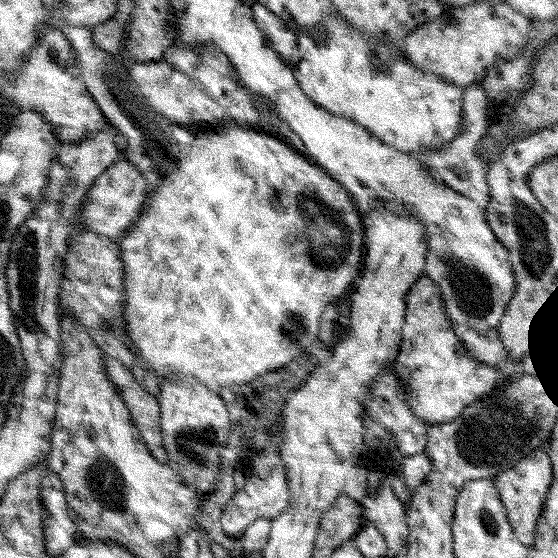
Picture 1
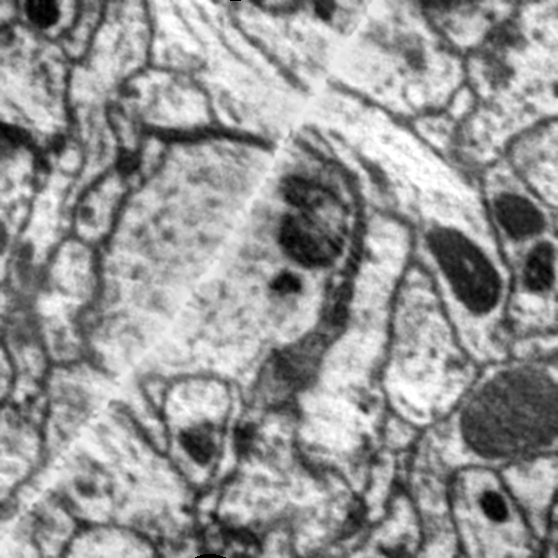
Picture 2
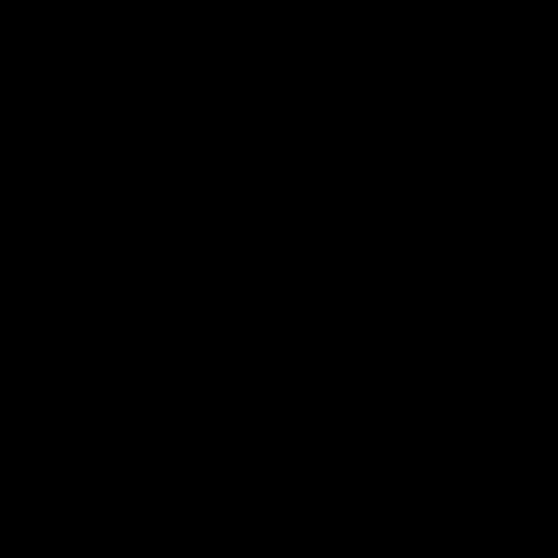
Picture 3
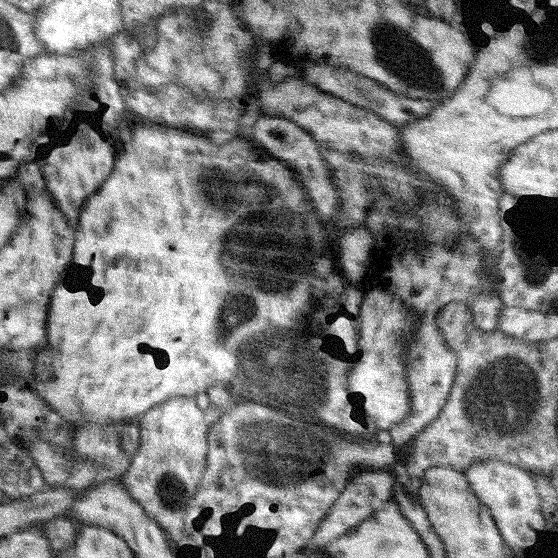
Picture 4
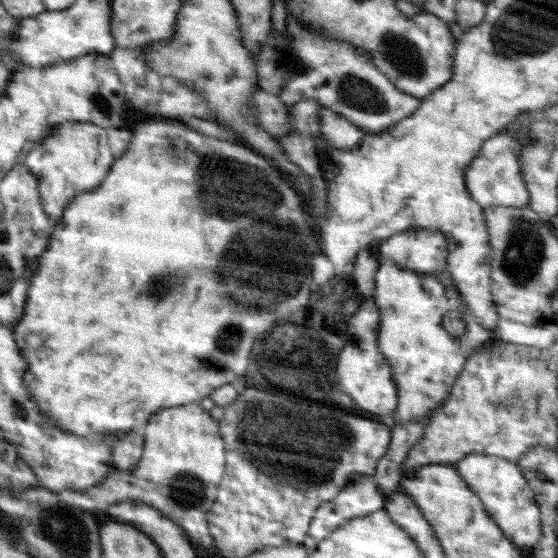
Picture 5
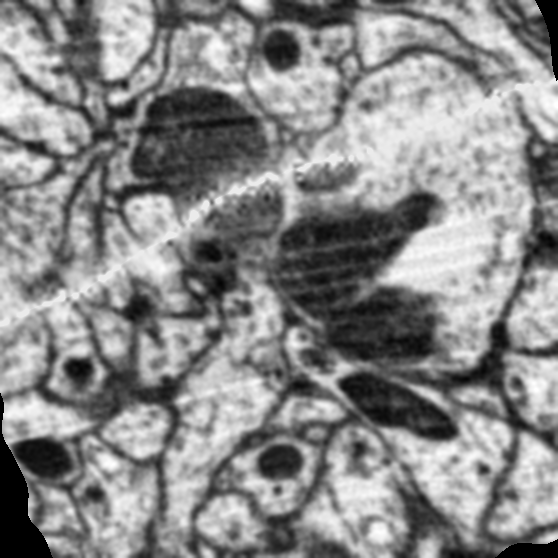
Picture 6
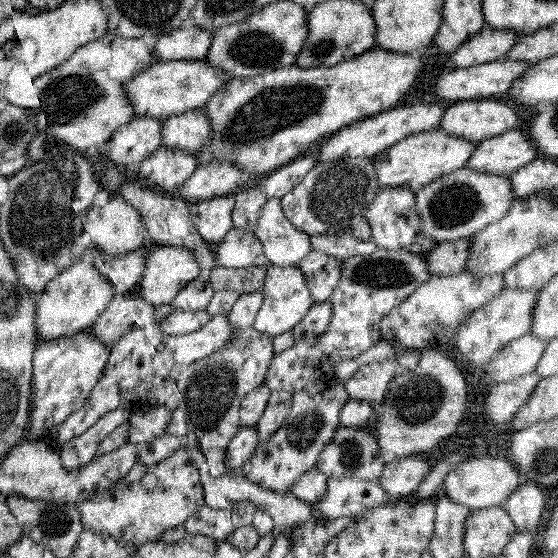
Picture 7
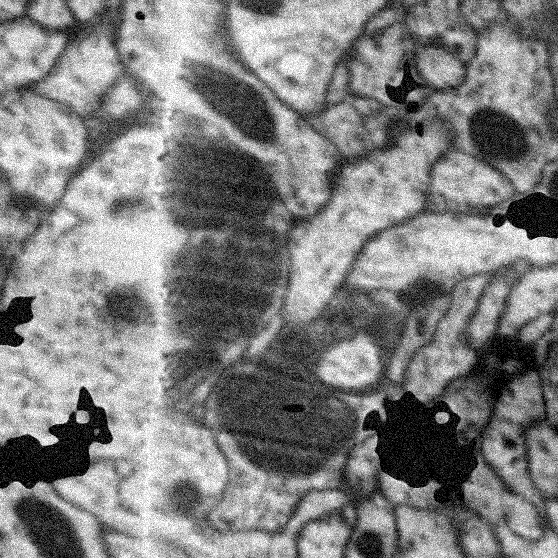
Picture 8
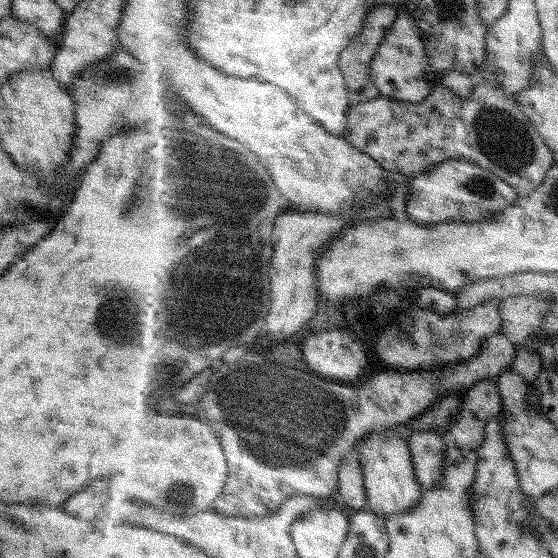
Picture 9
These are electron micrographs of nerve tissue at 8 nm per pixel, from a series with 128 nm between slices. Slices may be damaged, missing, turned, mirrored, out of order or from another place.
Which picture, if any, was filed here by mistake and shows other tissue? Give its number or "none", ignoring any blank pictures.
7

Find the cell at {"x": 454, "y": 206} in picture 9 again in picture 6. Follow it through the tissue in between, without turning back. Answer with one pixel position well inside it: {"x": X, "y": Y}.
{"x": 142, "y": 431}

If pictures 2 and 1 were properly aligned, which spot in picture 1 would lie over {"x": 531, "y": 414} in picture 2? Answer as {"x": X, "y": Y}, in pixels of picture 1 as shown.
{"x": 522, "y": 420}

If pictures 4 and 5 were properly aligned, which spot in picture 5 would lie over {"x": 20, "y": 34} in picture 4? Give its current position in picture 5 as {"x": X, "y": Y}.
{"x": 32, "y": 49}

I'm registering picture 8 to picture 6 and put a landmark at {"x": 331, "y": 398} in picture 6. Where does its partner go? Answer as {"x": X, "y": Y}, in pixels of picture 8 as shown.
{"x": 295, "y": 127}

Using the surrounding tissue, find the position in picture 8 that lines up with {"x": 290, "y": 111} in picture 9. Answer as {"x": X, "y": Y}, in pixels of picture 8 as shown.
{"x": 285, "y": 113}

